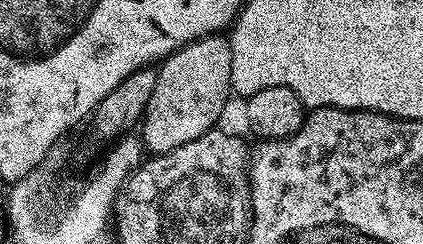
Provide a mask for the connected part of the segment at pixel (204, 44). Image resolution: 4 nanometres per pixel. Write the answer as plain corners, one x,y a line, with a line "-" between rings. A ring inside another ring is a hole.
225,34
206,35
191,43
185,43
178,51
173,51
161,60
157,68
156,89
152,89
152,97
146,106
146,112
140,120
140,142
151,156
163,155
172,149
180,149
180,145
188,145
188,141
196,141
204,133
215,130
219,126
218,118
226,111
226,102
232,99
230,78
232,77
232,49
229,38

